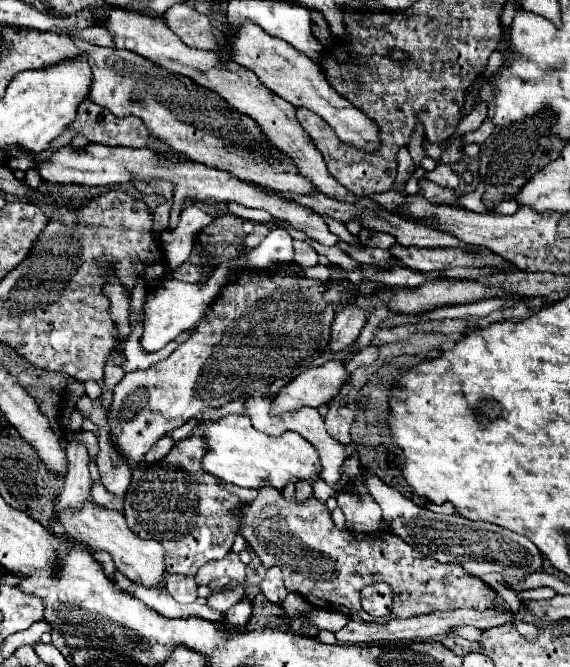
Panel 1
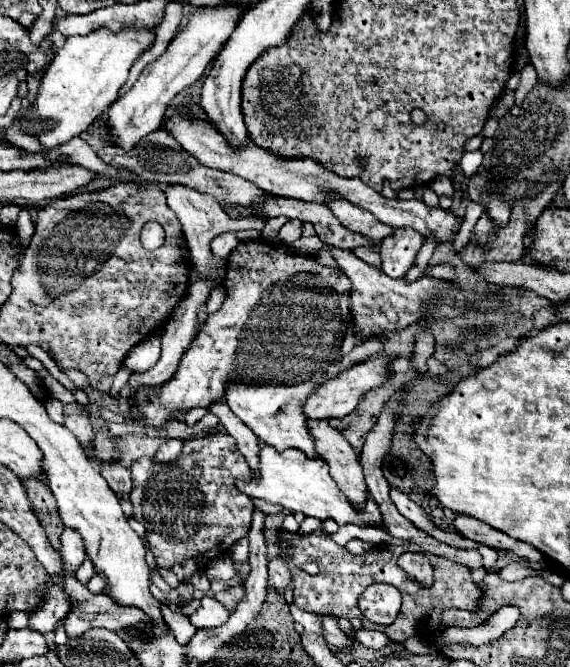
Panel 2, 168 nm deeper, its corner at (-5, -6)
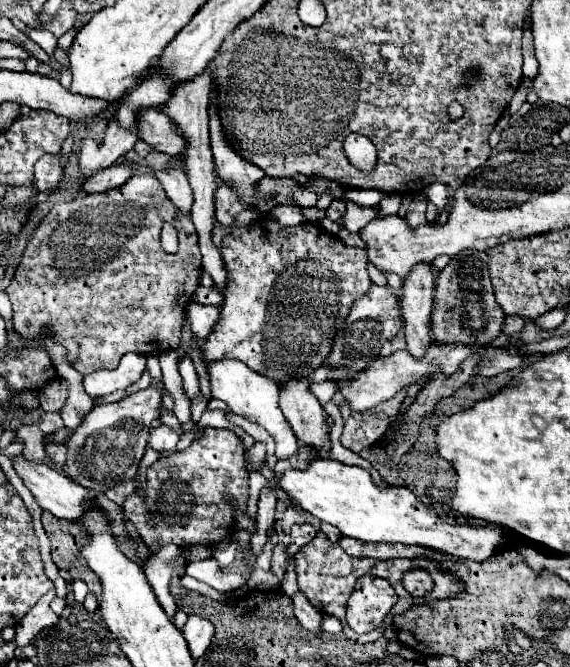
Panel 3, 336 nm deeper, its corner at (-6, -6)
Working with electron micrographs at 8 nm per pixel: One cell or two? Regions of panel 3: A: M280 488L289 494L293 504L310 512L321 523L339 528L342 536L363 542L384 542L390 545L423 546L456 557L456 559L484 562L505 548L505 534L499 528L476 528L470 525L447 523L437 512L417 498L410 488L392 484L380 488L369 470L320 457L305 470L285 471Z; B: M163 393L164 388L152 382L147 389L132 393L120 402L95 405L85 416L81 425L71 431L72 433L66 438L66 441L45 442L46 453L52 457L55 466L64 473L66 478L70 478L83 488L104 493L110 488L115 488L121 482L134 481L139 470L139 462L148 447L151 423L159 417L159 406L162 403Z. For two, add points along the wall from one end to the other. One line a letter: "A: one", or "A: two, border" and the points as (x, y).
A: one
B: two, border (64, 442), (66, 457), (62, 471)

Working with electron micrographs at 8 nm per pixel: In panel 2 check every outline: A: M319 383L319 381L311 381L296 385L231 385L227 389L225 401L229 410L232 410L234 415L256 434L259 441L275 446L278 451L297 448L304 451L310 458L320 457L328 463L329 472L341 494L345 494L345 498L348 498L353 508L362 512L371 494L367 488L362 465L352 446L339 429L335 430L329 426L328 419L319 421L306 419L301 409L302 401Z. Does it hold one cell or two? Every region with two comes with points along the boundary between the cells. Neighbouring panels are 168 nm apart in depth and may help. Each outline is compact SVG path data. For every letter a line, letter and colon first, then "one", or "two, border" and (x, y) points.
A: two, border (307, 419), (306, 424), (314, 439), (315, 451), (319, 456)

